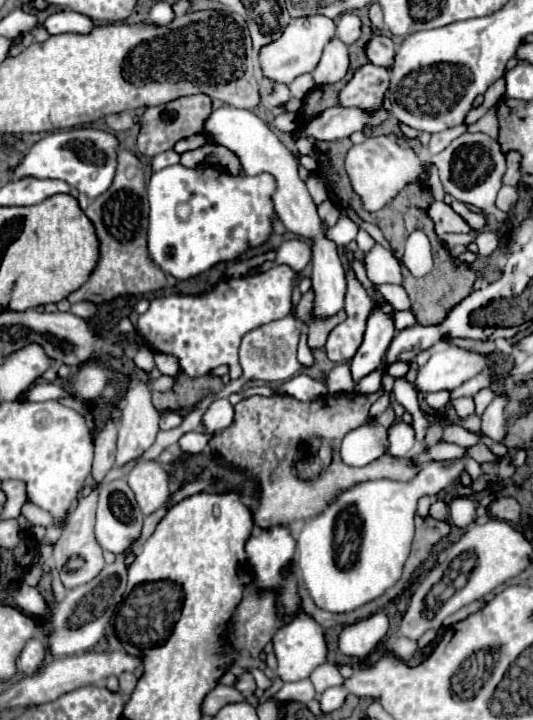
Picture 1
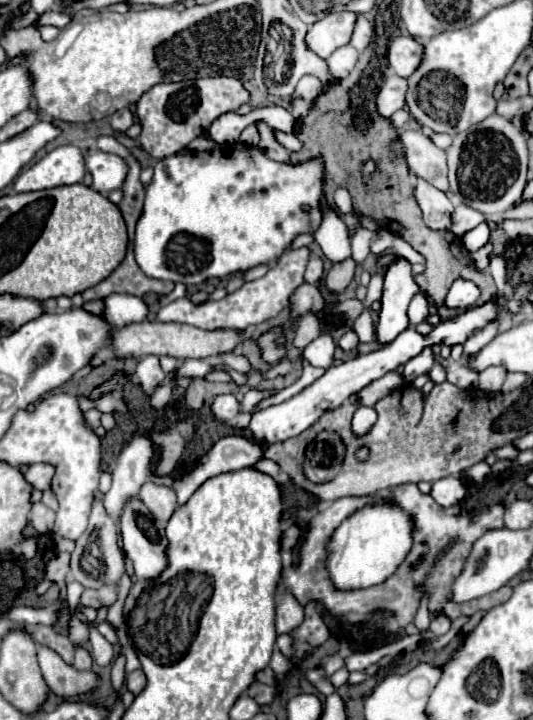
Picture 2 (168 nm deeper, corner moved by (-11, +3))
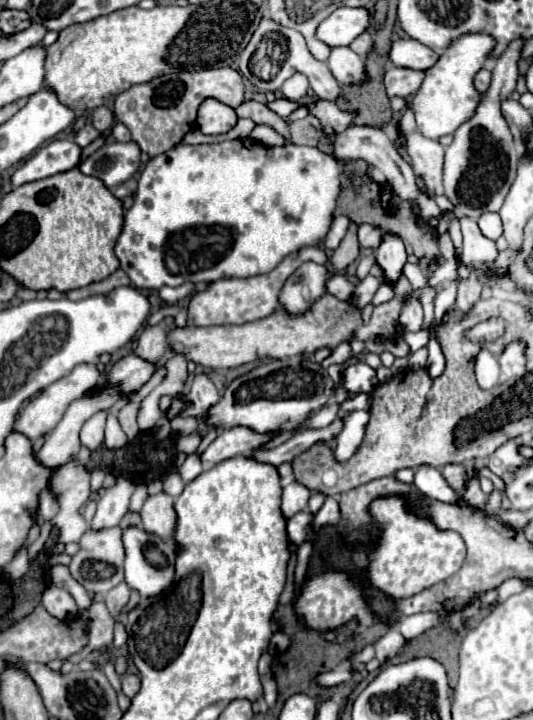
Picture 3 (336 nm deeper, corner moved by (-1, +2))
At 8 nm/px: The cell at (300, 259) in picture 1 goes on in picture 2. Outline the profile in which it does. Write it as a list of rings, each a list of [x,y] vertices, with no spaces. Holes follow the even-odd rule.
[[[311,255],[309,263],[307,263],[307,271],[305,271],[305,281],[307,283],[319,283],[321,275],[323,275],[323,261],[321,261],[321,257]]]

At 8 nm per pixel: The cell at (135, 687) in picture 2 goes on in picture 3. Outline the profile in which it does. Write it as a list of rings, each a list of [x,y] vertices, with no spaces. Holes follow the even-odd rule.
[[[127,674],[127,676],[121,678],[121,684],[123,684],[123,694],[133,698],[141,688],[141,678],[135,676],[135,674]]]

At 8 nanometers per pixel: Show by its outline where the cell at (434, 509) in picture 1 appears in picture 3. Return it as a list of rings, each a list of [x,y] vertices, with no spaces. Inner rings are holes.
[[[421,464],[421,468],[415,470],[415,480],[413,484],[429,498],[433,500],[441,500],[441,502],[449,502],[455,504],[459,500],[459,496],[449,488],[449,484],[443,480],[441,470],[433,468],[429,464]]]

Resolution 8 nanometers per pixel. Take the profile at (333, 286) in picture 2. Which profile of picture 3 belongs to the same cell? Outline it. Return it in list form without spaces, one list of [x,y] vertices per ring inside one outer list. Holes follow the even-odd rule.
[[[351,222],[347,228],[347,234],[343,236],[341,244],[337,246],[337,250],[333,252],[331,264],[333,264],[333,272],[343,272],[357,256],[359,256],[359,242],[357,242],[357,224]]]

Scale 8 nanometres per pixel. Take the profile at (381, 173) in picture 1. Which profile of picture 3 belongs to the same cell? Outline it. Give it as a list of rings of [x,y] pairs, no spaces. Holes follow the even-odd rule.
[[[415,132],[415,134],[409,134],[407,150],[409,150],[413,172],[423,178],[427,192],[431,196],[441,196],[445,148],[437,140],[429,140],[419,132]]]

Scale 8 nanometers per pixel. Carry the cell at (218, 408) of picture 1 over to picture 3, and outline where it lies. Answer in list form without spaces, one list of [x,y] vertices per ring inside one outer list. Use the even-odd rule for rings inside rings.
[[[195,374],[187,398],[191,400],[191,406],[181,416],[183,418],[189,418],[189,416],[201,418],[205,414],[205,410],[219,400],[219,392],[207,374]]]

